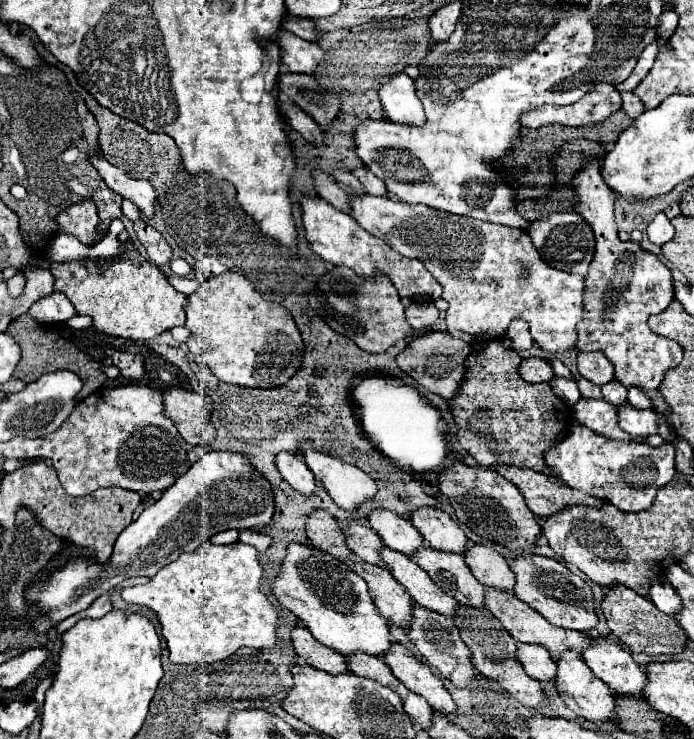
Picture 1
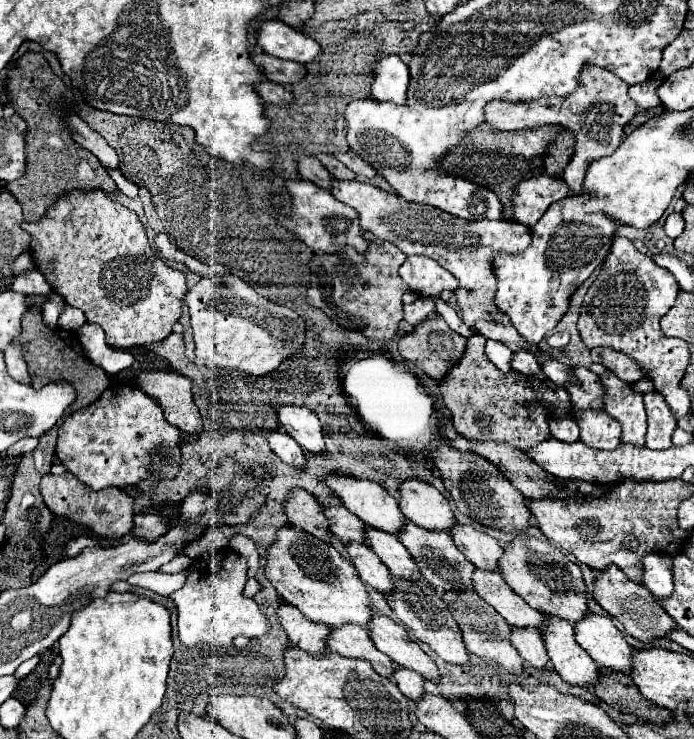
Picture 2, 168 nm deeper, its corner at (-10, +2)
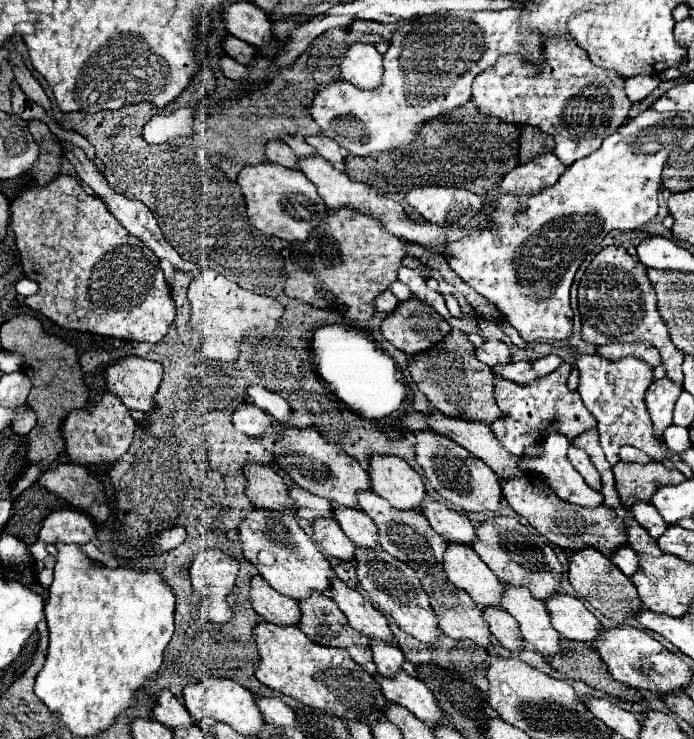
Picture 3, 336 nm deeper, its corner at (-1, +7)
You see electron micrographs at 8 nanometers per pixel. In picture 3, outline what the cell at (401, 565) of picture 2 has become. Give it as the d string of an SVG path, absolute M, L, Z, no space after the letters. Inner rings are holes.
M331 503L331 507L333 507L333 519L341 525L345 535L357 547L381 549L381 545L377 541L377 527L373 521L369 521L365 511L357 509L357 507L341 507L337 503Z

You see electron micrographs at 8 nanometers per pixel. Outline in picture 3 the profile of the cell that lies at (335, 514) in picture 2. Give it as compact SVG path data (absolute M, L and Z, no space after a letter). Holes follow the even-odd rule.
M289 487L289 497L295 501L295 515L303 519L317 519L317 517L331 517L331 503L323 497L317 497L301 487Z

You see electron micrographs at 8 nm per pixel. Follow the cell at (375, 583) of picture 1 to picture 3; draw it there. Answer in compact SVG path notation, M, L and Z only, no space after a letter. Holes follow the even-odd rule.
M329 517L329 519L315 519L311 523L313 529L313 541L321 545L321 549L325 549L325 553L339 557L343 561L351 561L353 559L353 551L355 551L355 543L341 531L339 523Z

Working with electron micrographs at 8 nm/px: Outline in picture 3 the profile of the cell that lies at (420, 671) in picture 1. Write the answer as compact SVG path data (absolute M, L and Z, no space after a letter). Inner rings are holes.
M333 577L333 589L329 591L329 597L345 613L351 627L371 639L385 639L389 643L393 641L393 633L383 613L375 609L373 603L369 603L361 593L347 587L339 577Z

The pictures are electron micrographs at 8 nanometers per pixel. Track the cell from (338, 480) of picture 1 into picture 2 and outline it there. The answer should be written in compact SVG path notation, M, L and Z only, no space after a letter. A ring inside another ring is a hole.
M282 406L278 408L278 422L284 432L288 432L306 452L316 456L326 456L326 446L322 438L322 428L318 416L308 408Z

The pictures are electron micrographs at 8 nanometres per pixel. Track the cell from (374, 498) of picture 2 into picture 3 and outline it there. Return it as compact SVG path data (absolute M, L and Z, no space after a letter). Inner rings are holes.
M285 429L281 437L273 443L275 463L289 475L293 483L301 489L311 491L313 495L325 497L345 507L357 507L357 491L369 491L369 475L367 471L347 455L339 445L325 441L317 429Z

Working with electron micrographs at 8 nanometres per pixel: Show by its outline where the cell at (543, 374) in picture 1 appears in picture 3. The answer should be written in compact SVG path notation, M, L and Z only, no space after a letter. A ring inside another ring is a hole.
M485 341L481 347L475 349L475 357L485 363L485 365L497 365L497 363L509 363L511 361L511 353L509 353L509 345L501 343L501 341Z

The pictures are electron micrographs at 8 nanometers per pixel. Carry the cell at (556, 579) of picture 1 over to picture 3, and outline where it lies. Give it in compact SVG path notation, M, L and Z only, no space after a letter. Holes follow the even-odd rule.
M493 517L477 525L477 539L473 541L473 551L487 563L487 567L497 575L501 583L523 585L539 601L545 601L561 585L561 563L553 549L541 541L541 535L527 533L527 527L513 517Z

